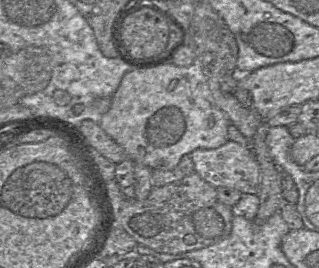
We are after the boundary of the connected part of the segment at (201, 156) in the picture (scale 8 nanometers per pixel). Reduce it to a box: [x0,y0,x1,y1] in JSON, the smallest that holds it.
[191,140,260,194]

